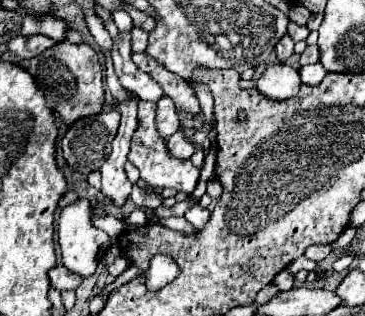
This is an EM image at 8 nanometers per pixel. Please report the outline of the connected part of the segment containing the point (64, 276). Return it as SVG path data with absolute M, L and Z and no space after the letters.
M53 267L51 271L49 271L49 279L51 279L51 285L57 289L57 291L67 291L67 289L71 289L71 291L75 291L77 287L79 287L79 277L77 275L73 275L73 273L69 273L65 267Z

